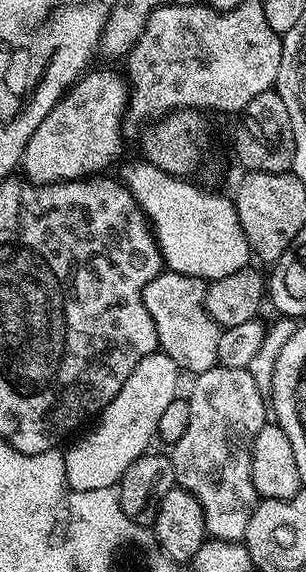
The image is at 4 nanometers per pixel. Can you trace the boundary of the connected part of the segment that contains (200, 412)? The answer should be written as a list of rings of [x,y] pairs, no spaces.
[[[216,365],[210,367],[208,370],[198,372],[196,379],[191,387],[190,393],[187,393],[187,404],[189,405],[189,424],[185,429],[185,434],[180,441],[172,444],[170,450],[171,464],[174,465],[174,475],[176,484],[184,490],[190,492],[198,500],[204,512],[204,523],[206,532],[215,539],[229,540],[231,542],[238,542],[242,540],[245,529],[248,528],[249,518],[255,512],[256,505],[259,502],[256,493],[256,487],[253,485],[252,477],[252,443],[255,440],[256,434],[261,431],[265,423],[269,419],[269,407],[266,396],[261,393],[261,389],[256,381],[254,372],[248,368],[238,367],[237,369],[229,369],[228,366]]]

